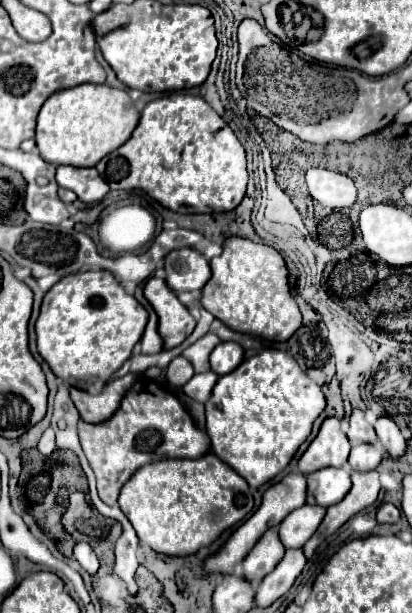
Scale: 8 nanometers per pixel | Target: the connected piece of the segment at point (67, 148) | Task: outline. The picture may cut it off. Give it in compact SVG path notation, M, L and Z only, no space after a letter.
M79 84L49 96L37 116L37 148L43 160L55 166L95 166L103 156L117 150L129 140L139 124L139 110L127 92L109 88L107 84Z

